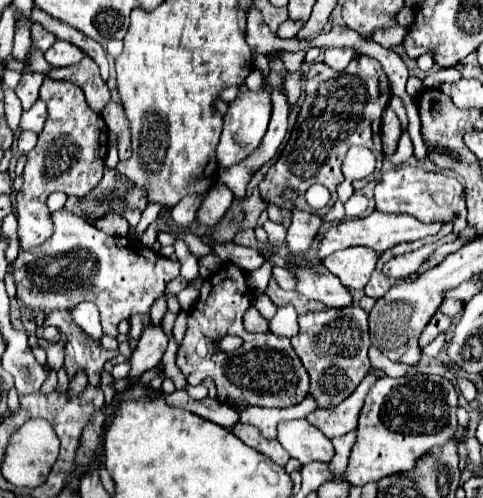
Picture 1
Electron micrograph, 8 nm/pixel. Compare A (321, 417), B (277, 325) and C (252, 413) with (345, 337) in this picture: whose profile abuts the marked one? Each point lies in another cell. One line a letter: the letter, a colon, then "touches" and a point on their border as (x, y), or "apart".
A: touches (344, 398)
B: touches (298, 328)
C: touches (313, 400)

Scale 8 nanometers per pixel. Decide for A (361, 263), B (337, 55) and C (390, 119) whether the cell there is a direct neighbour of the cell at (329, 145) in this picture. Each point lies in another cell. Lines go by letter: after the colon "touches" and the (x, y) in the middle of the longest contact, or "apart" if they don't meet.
A: apart
B: touches (338, 70)
C: touches (380, 132)

